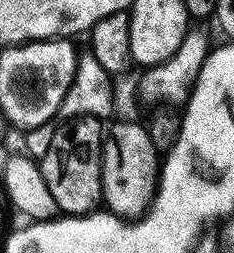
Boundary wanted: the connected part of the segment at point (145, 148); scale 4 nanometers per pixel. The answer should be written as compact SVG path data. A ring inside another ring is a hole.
M122 121L119 125L109 126L102 142L102 201L105 208L115 213L119 219L142 219L154 204L160 176L160 150L150 138L150 130L145 124L137 125L134 121Z

